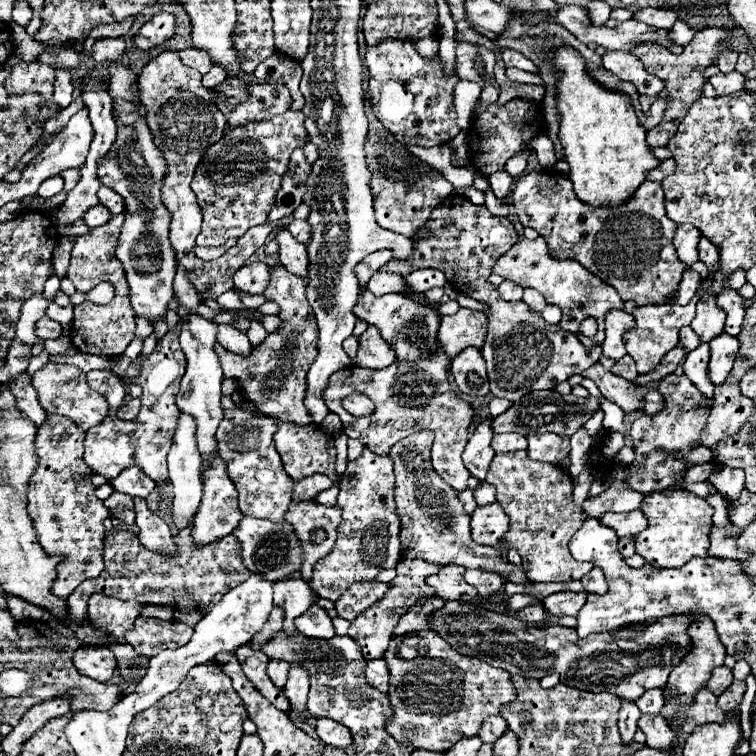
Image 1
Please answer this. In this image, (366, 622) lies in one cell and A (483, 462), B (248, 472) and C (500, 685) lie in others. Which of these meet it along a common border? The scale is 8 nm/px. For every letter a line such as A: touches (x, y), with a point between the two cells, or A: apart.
A: apart
B: apart
C: touches (388, 646)

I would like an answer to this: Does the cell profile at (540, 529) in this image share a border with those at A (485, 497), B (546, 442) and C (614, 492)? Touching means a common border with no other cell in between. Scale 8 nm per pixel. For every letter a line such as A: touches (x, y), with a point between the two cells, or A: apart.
A: touches (492, 487)
B: touches (540, 460)
C: touches (584, 511)

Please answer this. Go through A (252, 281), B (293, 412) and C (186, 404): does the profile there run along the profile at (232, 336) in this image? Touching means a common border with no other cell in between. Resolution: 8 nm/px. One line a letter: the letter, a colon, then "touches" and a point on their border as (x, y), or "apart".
A: apart
B: touches (233, 352)
C: touches (216, 334)

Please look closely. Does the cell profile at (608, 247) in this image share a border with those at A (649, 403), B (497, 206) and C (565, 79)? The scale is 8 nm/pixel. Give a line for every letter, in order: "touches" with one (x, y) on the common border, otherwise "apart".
A: apart
B: touches (511, 203)
C: touches (603, 205)

